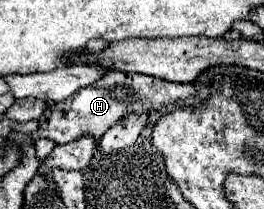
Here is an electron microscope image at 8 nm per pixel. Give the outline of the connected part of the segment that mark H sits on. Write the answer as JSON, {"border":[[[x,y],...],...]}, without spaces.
{"border":[[[109,70],[99,84],[87,86],[85,90],[79,90],[71,98],[67,98],[61,104],[55,104],[45,110],[45,114],[39,118],[39,138],[49,138],[55,144],[67,144],[79,136],[93,134],[97,140],[101,134],[115,126],[119,118],[127,112],[153,112],[153,110],[163,110],[165,106],[191,96],[195,90],[189,84],[177,84],[169,80],[161,80],[155,76],[145,76],[145,74],[131,74],[131,72],[119,72],[119,70]]]}

